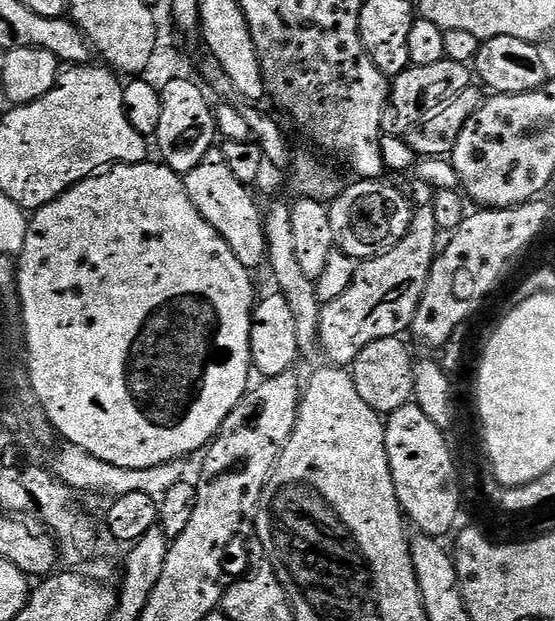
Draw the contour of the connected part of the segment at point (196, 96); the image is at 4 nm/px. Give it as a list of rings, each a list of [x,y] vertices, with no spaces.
[[[187,78],[168,82],[167,86],[161,88],[163,111],[155,133],[155,148],[156,151],[157,148],[161,151],[160,159],[163,163],[178,174],[195,170],[195,166],[199,166],[203,158],[214,151],[219,140],[215,108],[212,103],[209,105],[209,100],[205,97],[206,89],[202,88]]]

